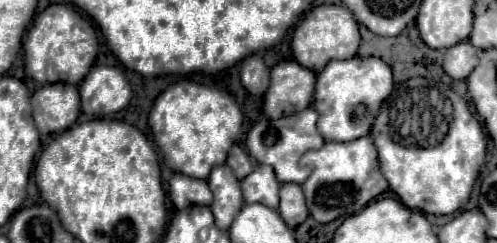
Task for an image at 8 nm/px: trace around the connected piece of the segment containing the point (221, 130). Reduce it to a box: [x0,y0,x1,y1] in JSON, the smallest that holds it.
[148,79,242,179]

